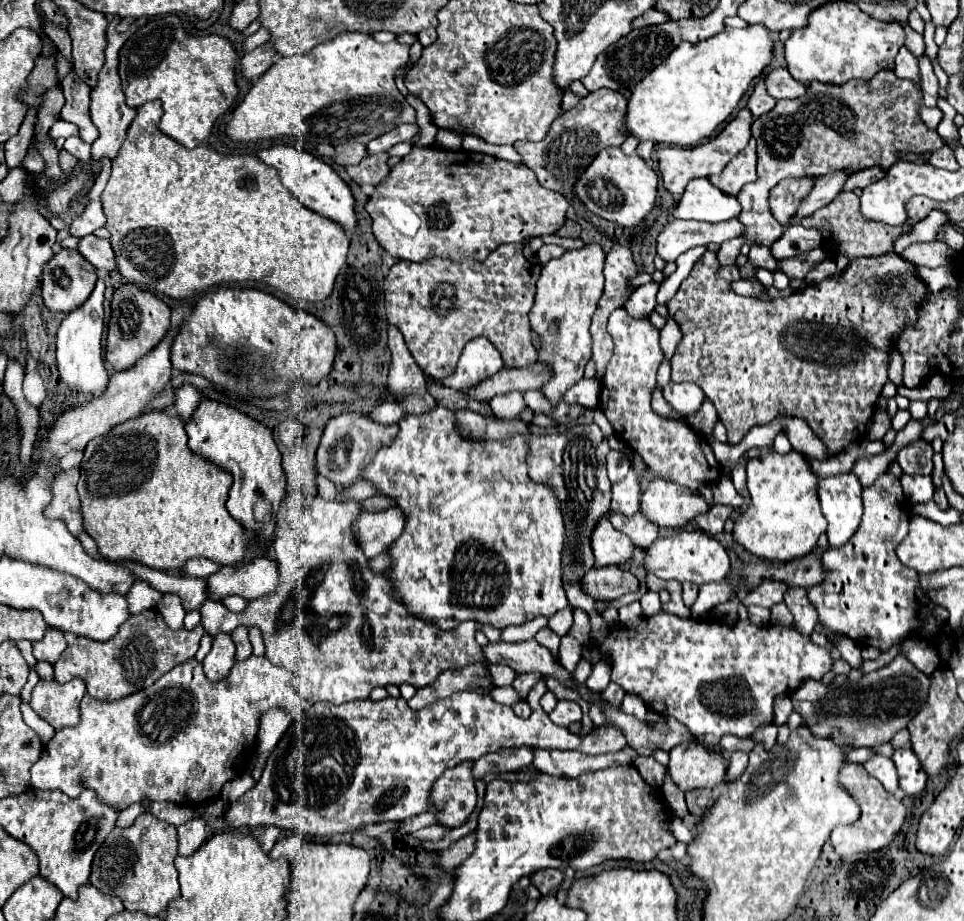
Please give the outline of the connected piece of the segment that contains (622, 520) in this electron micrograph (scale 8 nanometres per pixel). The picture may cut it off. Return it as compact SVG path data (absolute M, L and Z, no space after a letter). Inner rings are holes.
M640 512L634 516L620 516L620 514L610 514L608 516L612 526L620 532L624 532L636 546L646 548L658 538L658 528L650 520L646 520Z

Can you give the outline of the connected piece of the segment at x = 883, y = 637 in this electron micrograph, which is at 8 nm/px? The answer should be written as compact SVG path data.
M892 474L880 476L872 486L864 488L864 516L858 532L842 548L828 548L822 554L824 564L824 582L808 588L808 600L816 608L820 622L832 632L850 636L858 646L876 646L886 652L896 640L906 636L920 634L924 620L932 614L936 604L932 604L928 592L920 588L920 576L916 570L900 564L896 556L898 544L908 534L908 516L912 510L910 500L904 496L900 480Z

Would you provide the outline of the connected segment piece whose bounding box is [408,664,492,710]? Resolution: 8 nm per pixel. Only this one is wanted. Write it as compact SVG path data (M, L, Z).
M472 664L472 666L464 666L462 670L440 672L440 676L436 678L436 684L430 684L430 688L418 688L416 694L408 700L408 706L418 710L458 690L478 690L488 694L490 686L492 686L492 680L490 680L488 668L482 664Z

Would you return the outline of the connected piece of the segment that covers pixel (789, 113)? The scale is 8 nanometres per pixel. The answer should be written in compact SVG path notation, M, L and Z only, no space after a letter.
M894 70L878 72L872 80L850 80L848 84L836 86L836 84L820 84L812 82L806 90L806 96L796 100L780 100L774 110L766 112L764 116L758 116L752 124L752 136L758 142L758 180L752 184L746 184L740 194L736 196L742 212L738 220L744 224L744 236L748 242L772 246L784 232L784 228L778 224L778 220L772 216L768 208L768 192L770 188L780 182L782 178L800 178L800 176L824 176L828 172L846 168L850 172L870 168L870 166L882 166L890 168L900 152L934 152L936 148L942 148L946 142L936 132L930 130L924 120L920 118L920 106L924 106L924 96L920 92L918 82L898 78Z

